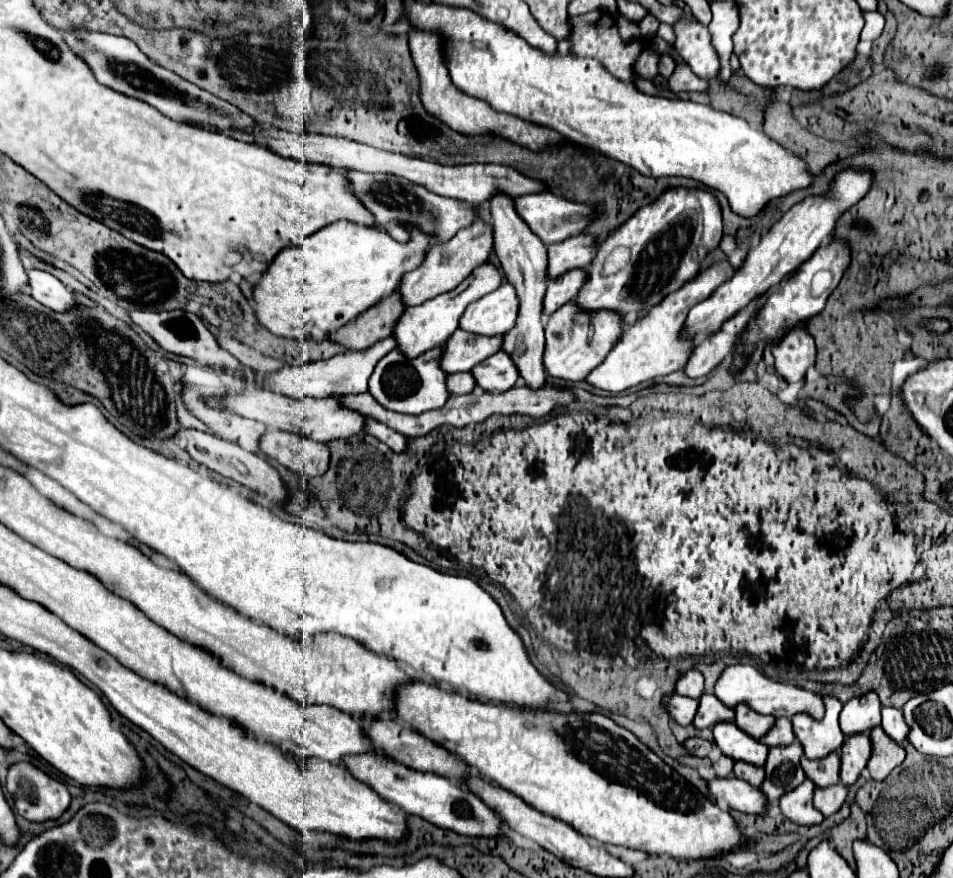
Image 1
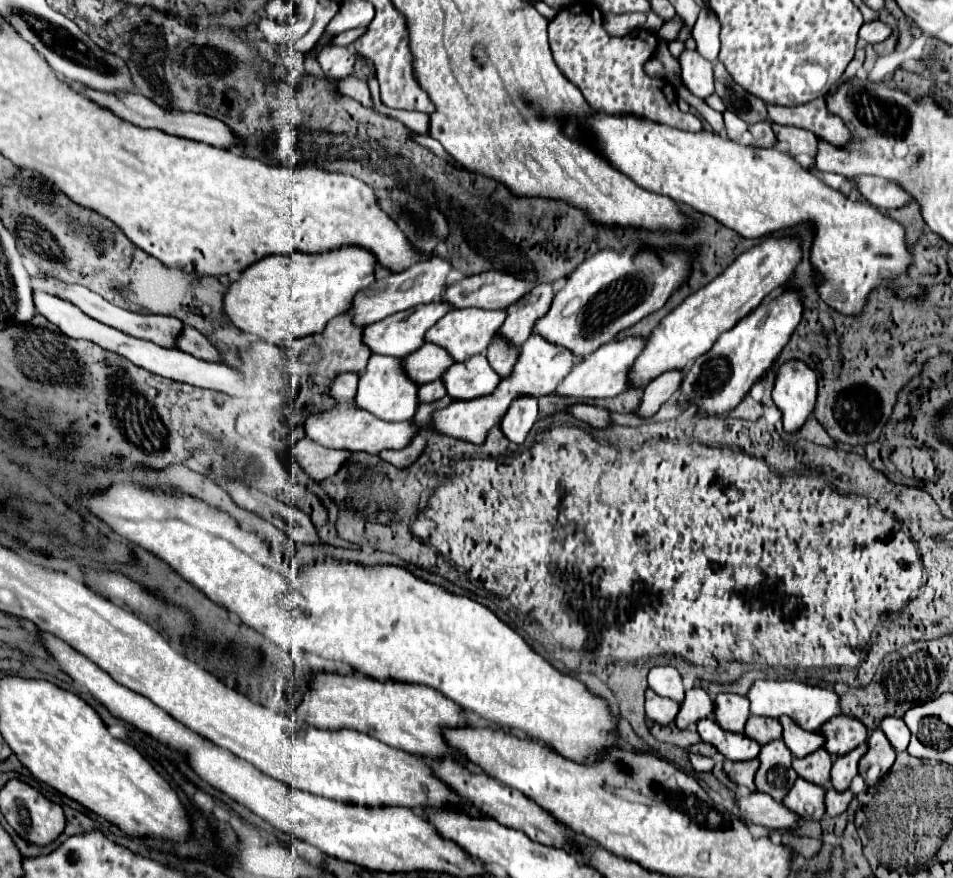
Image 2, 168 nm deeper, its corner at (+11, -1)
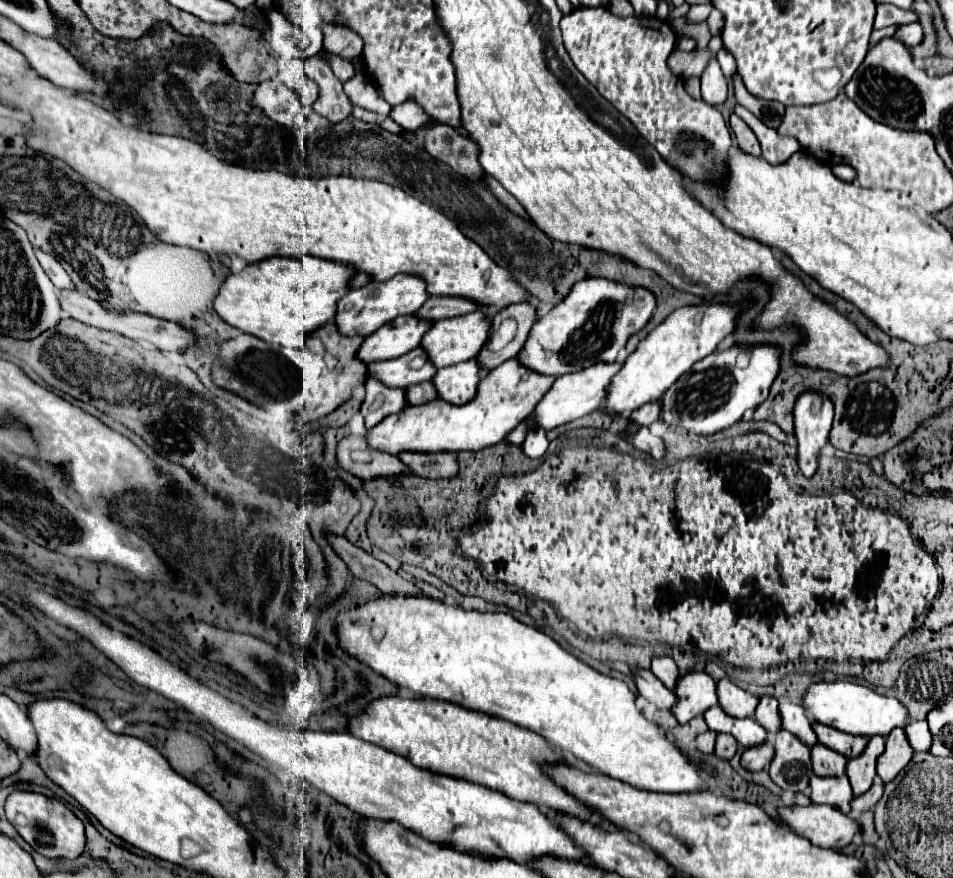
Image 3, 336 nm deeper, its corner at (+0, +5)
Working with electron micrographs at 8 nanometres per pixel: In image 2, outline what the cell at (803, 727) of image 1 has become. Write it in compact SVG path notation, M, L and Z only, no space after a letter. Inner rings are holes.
M780 716L780 724L784 728L784 734L782 734L784 744L798 758L816 752L824 744L824 736L820 732L802 730L798 724L794 724L790 716Z

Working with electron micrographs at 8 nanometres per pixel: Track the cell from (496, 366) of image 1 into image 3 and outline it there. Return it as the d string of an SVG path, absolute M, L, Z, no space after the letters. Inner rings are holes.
M471 358L467 362L451 364L445 368L439 368L433 384L439 390L439 398L451 404L465 404L477 394L477 386L481 382L483 368L477 358Z

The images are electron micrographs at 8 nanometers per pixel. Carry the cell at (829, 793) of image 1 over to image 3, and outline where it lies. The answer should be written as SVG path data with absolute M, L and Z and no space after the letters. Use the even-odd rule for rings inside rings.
M879 782L879 784L873 784L865 794L855 796L855 798L851 800L851 814L849 814L849 816L851 816L851 818L859 818L861 812L871 810L871 808L875 806L875 802L879 802L881 794L883 794L883 784Z

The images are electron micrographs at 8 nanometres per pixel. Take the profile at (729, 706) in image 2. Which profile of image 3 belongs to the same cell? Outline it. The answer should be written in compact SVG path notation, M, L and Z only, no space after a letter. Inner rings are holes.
M727 678L717 682L717 696L723 712L733 718L751 718L755 714L755 708L759 706L757 696L741 690Z

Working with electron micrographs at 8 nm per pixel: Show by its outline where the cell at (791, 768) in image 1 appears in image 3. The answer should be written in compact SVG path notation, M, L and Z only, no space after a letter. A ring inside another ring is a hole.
M781 730L775 738L775 758L769 766L771 780L789 792L803 792L811 778L809 746L799 742L791 732Z

